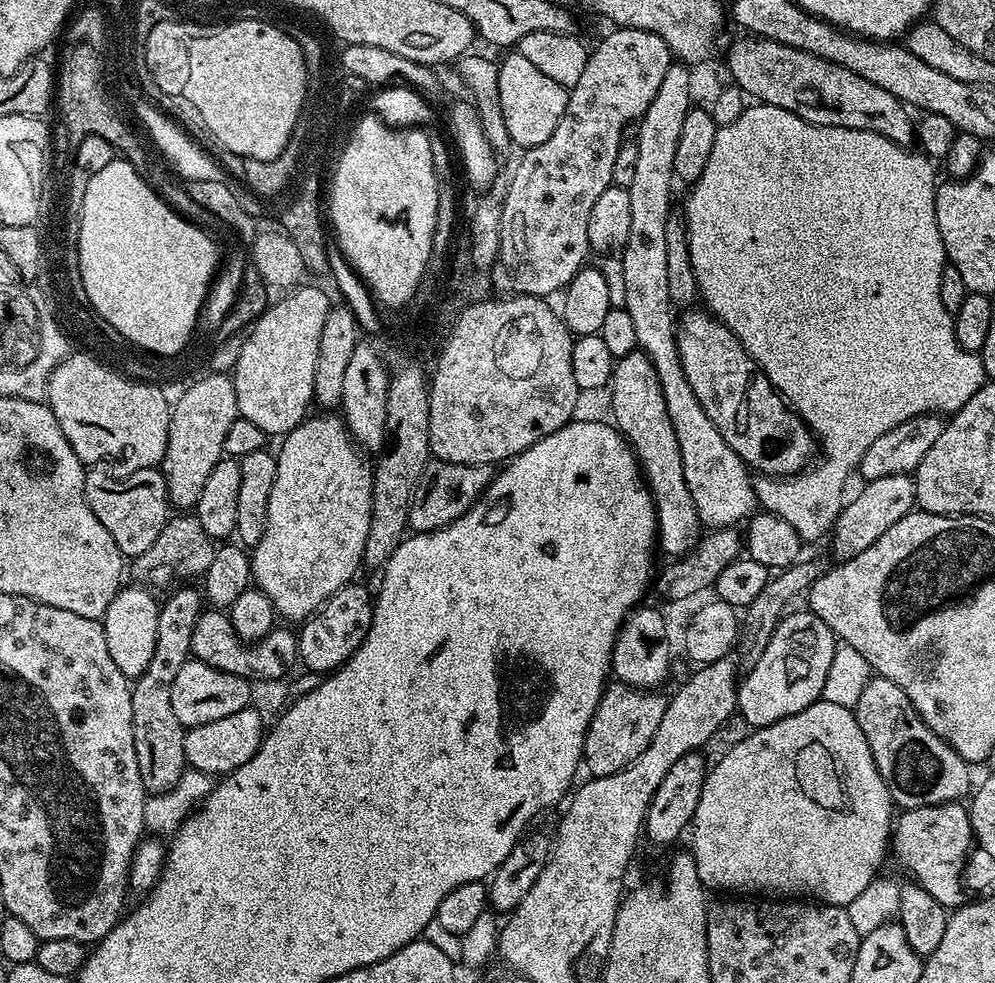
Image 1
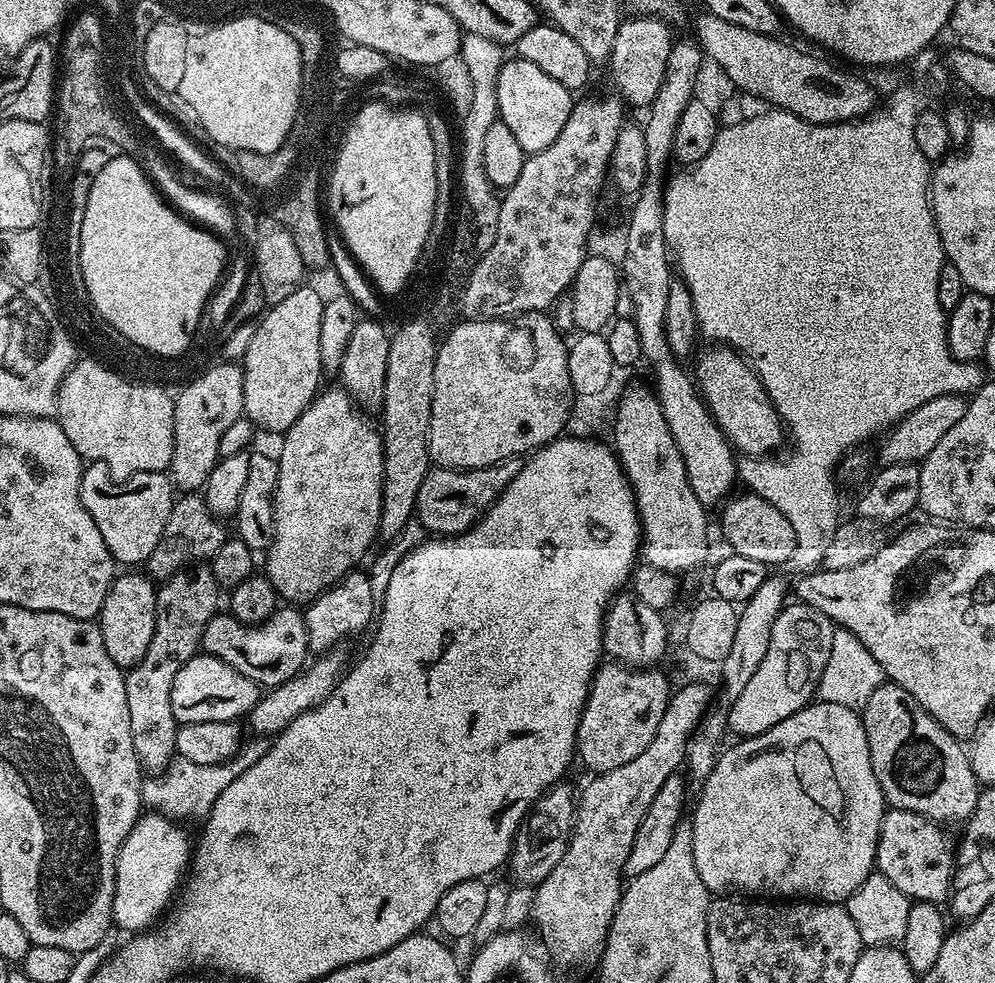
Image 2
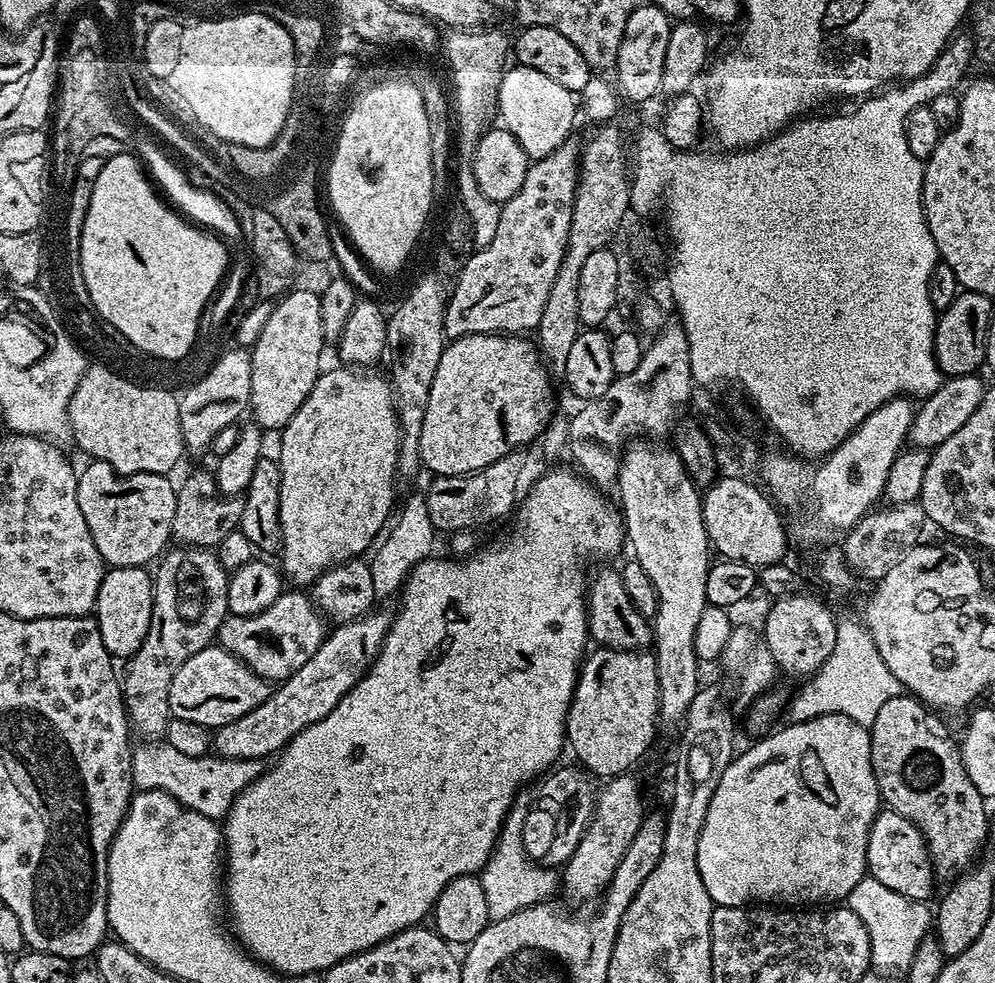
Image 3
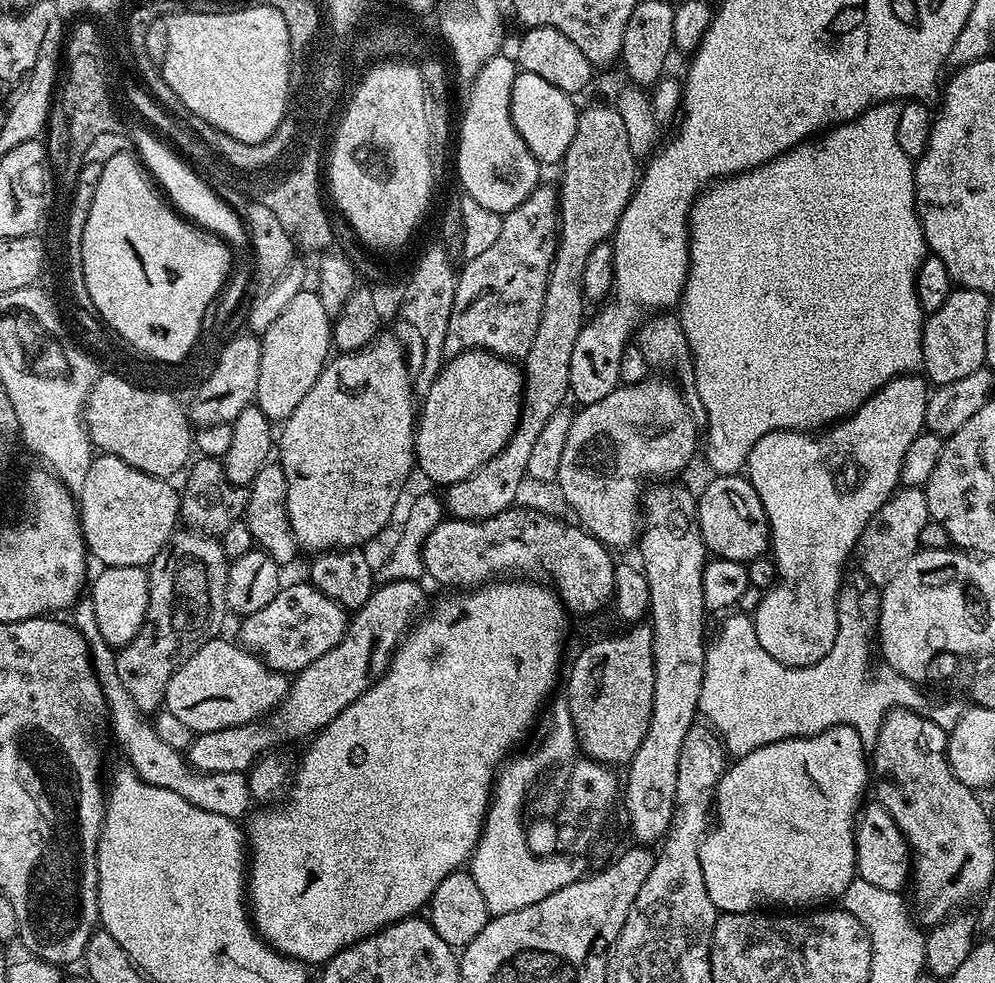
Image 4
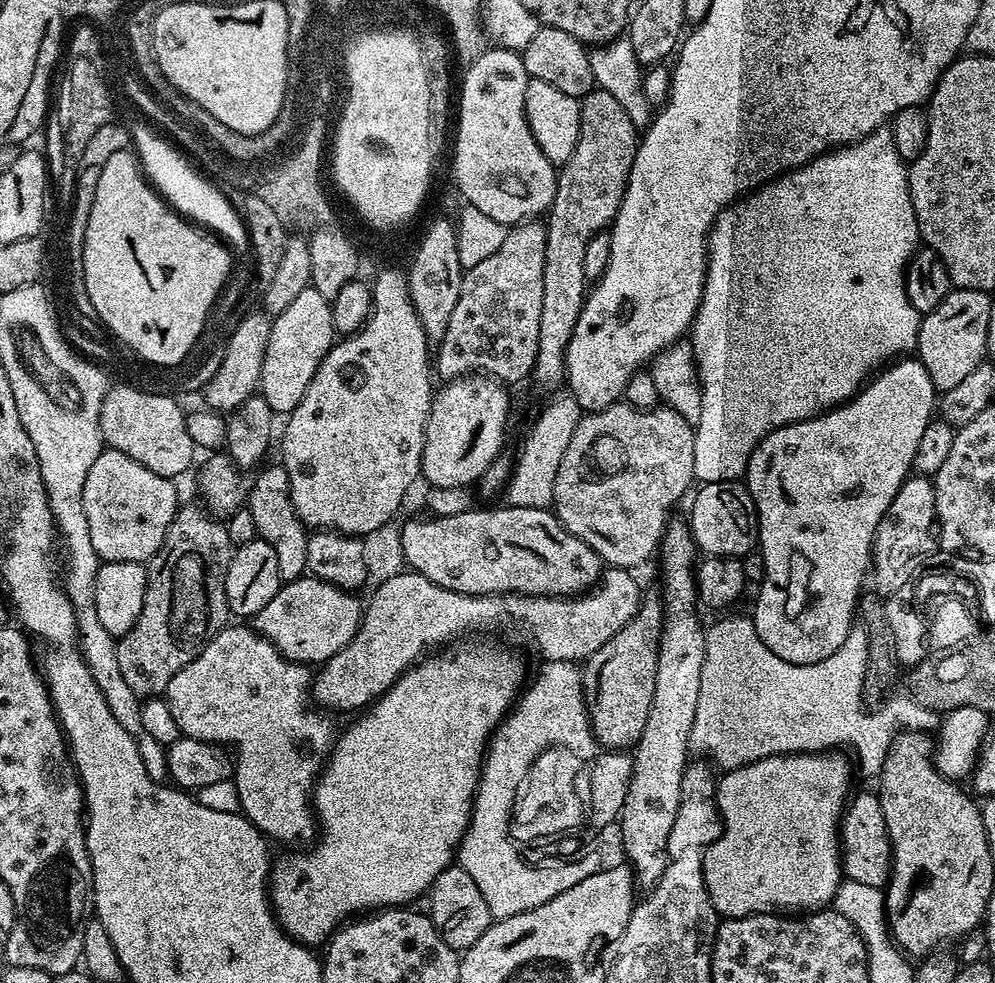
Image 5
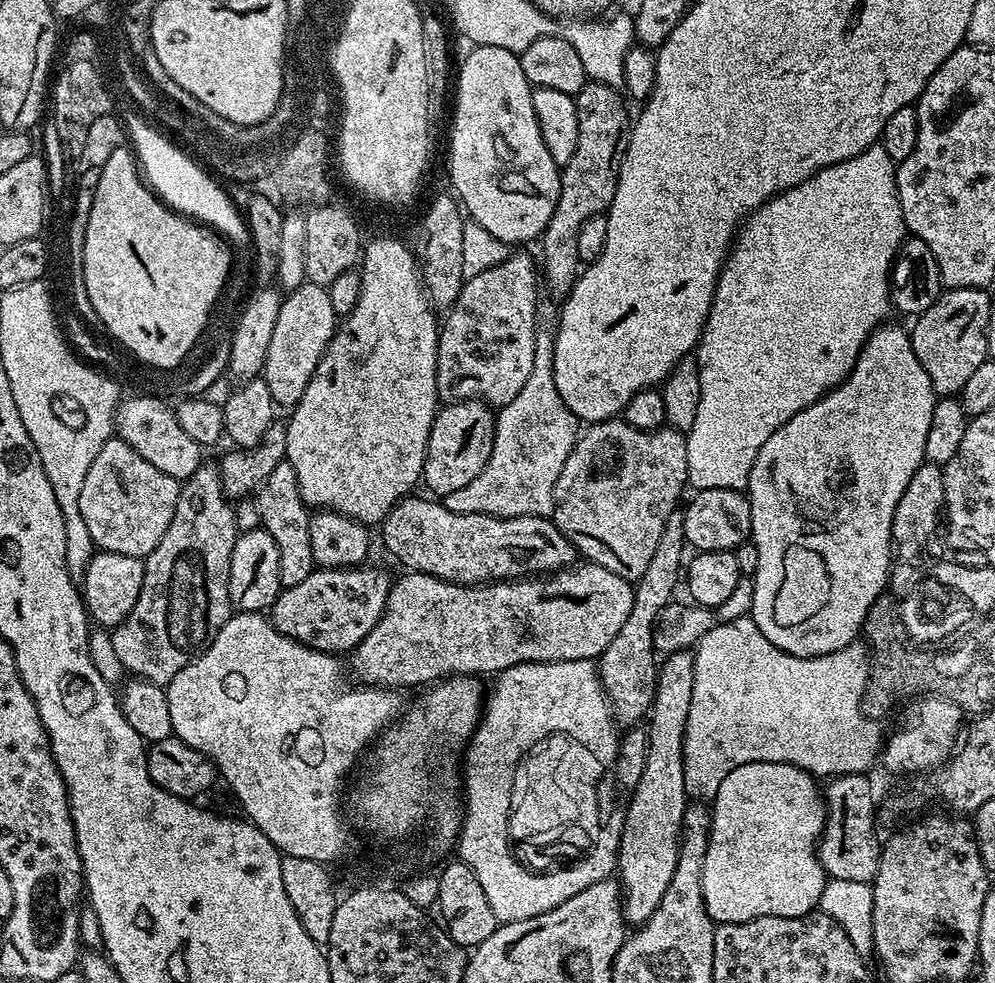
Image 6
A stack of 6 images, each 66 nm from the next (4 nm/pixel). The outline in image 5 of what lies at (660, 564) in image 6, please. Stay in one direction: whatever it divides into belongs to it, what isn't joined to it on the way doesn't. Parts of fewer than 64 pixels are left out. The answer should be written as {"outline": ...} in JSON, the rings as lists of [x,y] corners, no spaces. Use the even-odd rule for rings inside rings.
{"outline":[[[645,591],[638,606],[638,612],[622,627],[600,650],[583,661],[580,677],[584,687],[584,702],[588,705],[588,720],[592,724],[592,733],[596,735],[596,743],[604,750],[628,750],[642,738],[642,730],[646,726],[646,718],[650,714],[650,702],[654,702],[654,674],[658,670],[658,650],[660,649],[660,635],[664,629],[664,598],[659,591]]]}

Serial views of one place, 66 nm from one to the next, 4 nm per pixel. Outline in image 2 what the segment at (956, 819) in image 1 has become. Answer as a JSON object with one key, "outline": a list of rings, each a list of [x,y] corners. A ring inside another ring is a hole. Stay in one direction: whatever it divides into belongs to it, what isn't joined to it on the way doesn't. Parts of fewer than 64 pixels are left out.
{"outline":[[[889,807],[882,818],[882,826],[878,834],[876,847],[875,871],[884,875],[902,892],[913,901],[926,904],[943,905],[949,899],[952,891],[952,870],[954,867],[954,844],[948,841],[945,829],[939,823],[926,818],[917,812]]]}

